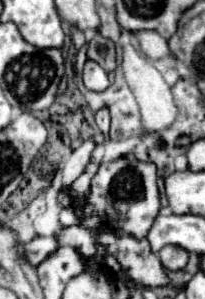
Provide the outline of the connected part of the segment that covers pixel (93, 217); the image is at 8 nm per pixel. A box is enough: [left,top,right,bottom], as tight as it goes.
[77,157,161,239]

